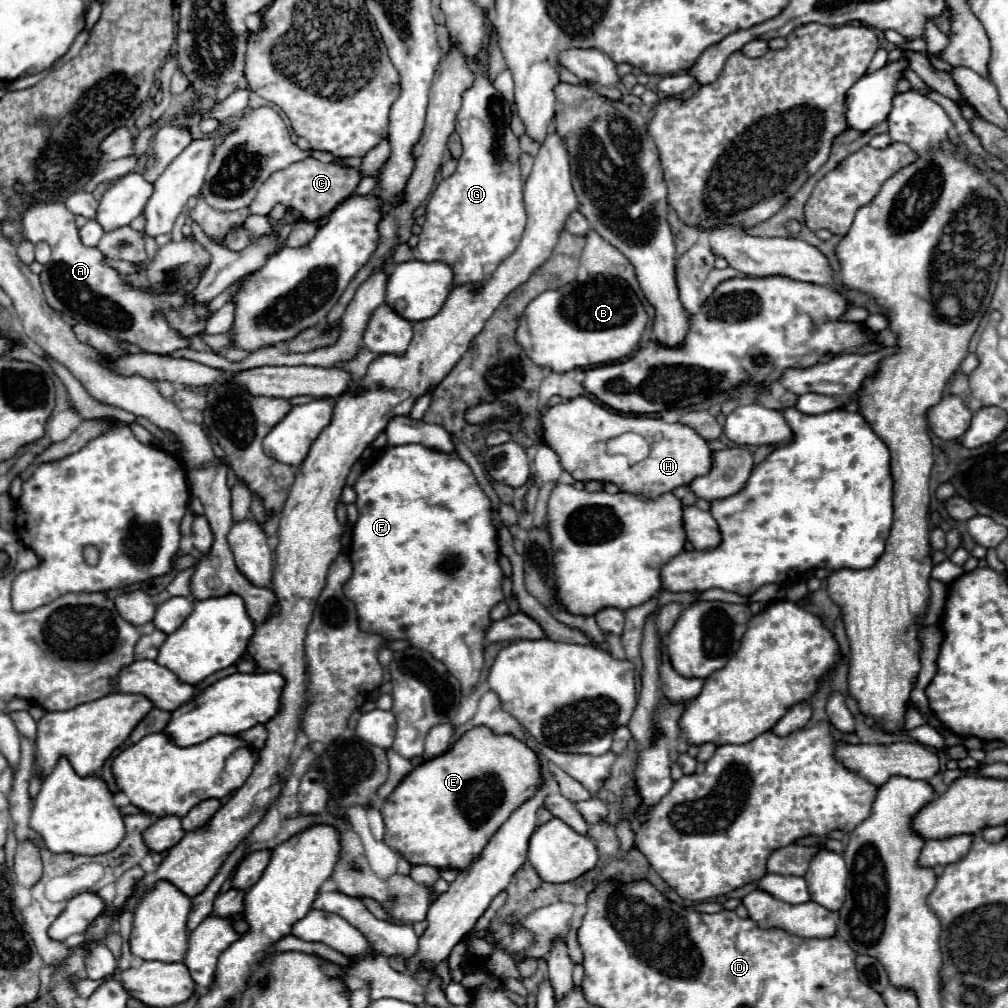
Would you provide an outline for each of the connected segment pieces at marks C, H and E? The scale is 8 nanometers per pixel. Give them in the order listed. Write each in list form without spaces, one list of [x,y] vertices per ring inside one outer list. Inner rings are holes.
[[[308,157],[282,171],[276,171],[258,191],[256,199],[250,205],[250,211],[256,215],[268,215],[276,203],[282,203],[288,209],[298,211],[306,219],[318,219],[330,213],[336,203],[346,199],[356,189],[358,183],[360,183],[358,169],[346,169],[334,163],[322,163],[314,157]]]
[[[576,397],[566,403],[552,405],[544,409],[540,415],[542,427],[542,443],[554,449],[560,457],[562,467],[576,481],[600,481],[600,483],[616,483],[622,491],[640,495],[644,499],[658,497],[662,493],[672,491],[674,487],[688,485],[694,477],[706,475],[712,465],[712,451],[708,443],[690,427],[682,423],[664,423],[662,419],[644,417],[644,415],[620,415],[594,403],[588,397]],[[626,431],[642,435],[650,445],[650,455],[640,463],[630,463],[626,457],[608,455],[606,443],[612,437],[618,437]]]
[[[472,727],[470,731],[466,731],[446,753],[430,759],[430,761],[424,761],[422,765],[414,767],[396,787],[394,791],[382,801],[380,805],[380,813],[384,817],[384,827],[386,827],[386,833],[384,833],[384,843],[394,849],[400,857],[404,857],[410,865],[430,865],[430,867],[436,867],[436,869],[456,869],[456,871],[464,871],[474,857],[480,855],[480,851],[486,847],[486,843],[490,841],[490,837],[500,829],[500,825],[510,817],[510,813],[520,807],[528,797],[534,795],[534,791],[540,787],[542,783],[542,777],[540,777],[540,765],[538,765],[538,757],[536,753],[522,741],[518,741],[516,737],[512,735],[494,735],[488,727]]]

